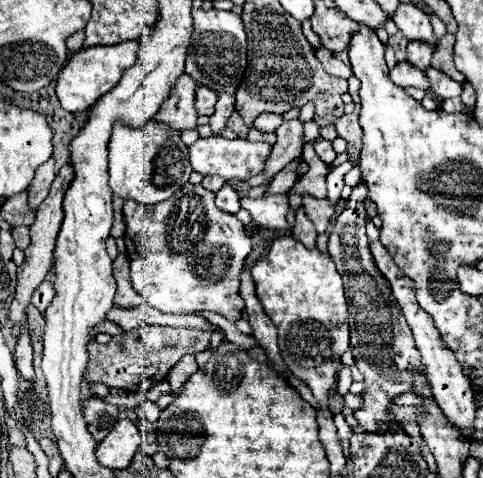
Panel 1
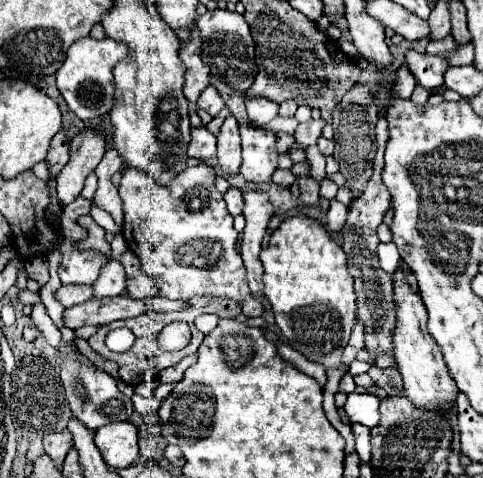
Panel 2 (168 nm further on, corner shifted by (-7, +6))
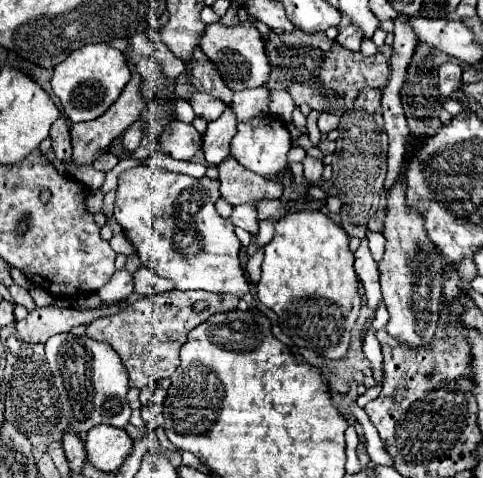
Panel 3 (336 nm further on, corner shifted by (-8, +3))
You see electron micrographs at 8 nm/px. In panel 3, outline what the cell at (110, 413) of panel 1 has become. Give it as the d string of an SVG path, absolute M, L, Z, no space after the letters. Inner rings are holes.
M72 333L54 335L46 343L46 359L52 369L52 379L64 385L64 417L76 433L88 433L96 425L126 427L132 409L128 407L128 371L120 357L108 343L90 337L76 337Z

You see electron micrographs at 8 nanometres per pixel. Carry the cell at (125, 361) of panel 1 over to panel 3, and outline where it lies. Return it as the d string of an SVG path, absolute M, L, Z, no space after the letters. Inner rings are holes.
M168 291L158 295L148 295L128 305L120 313L110 317L94 319L86 327L86 335L98 341L110 343L120 355L124 367L130 373L130 387L142 389L160 379L168 379L178 365L180 345L186 341L186 335L208 317L216 313L226 313L236 309L238 299L230 293L208 293L208 291ZM206 301L206 309L196 313L194 303Z

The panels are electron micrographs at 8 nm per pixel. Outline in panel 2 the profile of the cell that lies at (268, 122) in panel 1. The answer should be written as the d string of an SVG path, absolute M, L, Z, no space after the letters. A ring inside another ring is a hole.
M245 98L245 102L247 102L249 120L253 126L263 126L263 124L271 122L273 118L277 118L279 104L265 100L265 98Z

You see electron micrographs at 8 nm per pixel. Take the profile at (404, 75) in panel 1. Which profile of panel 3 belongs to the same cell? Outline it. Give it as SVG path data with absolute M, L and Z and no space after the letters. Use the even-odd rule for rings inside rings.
M444 63L438 71L438 89L442 97L452 97L460 89L462 67L458 63Z

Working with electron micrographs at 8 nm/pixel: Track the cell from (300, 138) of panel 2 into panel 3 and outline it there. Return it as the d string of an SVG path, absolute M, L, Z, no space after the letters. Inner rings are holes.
M322 113L322 115L320 115L320 119L318 119L318 129L320 129L322 133L328 133L328 131L336 129L336 127L338 127L338 123L340 123L340 117L338 117L338 115Z

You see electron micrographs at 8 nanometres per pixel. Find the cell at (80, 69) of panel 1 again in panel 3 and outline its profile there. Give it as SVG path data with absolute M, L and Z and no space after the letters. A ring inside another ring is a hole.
M86 45L78 51L72 51L62 63L54 67L52 73L52 91L60 99L60 107L66 113L68 121L92 121L100 117L122 93L124 85L130 81L130 69L122 51L106 45Z

